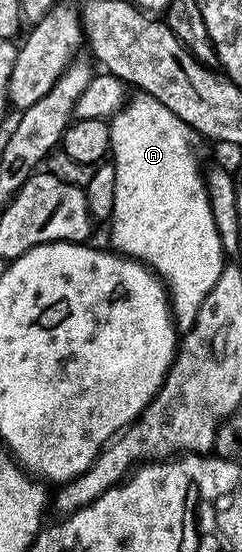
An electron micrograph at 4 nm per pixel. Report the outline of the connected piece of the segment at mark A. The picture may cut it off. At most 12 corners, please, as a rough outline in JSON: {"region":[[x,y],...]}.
{"region":[[109,120],[111,240],[195,323],[225,258],[191,129]]}

